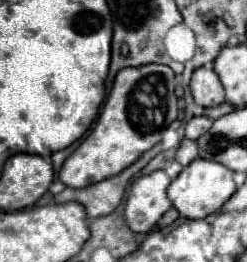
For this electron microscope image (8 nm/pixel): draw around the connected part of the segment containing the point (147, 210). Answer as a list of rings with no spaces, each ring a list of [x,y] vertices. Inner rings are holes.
[[[155,170],[147,176],[139,176],[131,184],[131,192],[125,204],[127,226],[137,234],[149,234],[159,218],[171,208],[171,200],[165,190],[171,178],[163,170]]]

